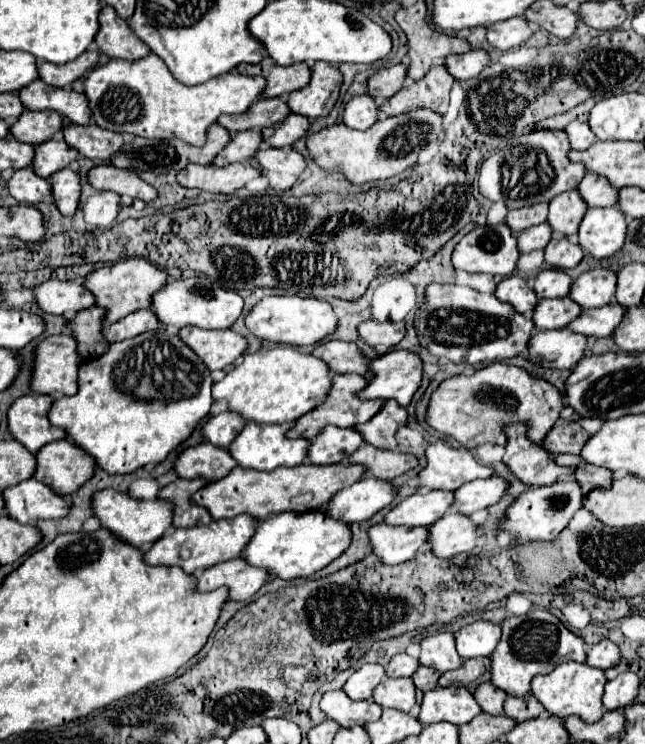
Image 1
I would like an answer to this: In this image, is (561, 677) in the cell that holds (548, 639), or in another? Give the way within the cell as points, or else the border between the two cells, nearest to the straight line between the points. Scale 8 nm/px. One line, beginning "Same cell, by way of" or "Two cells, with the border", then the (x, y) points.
Two cells, with the border (530, 694), (533, 677), (550, 673), (553, 669), (557, 668), (557, 665), (565, 661), (585, 662)

